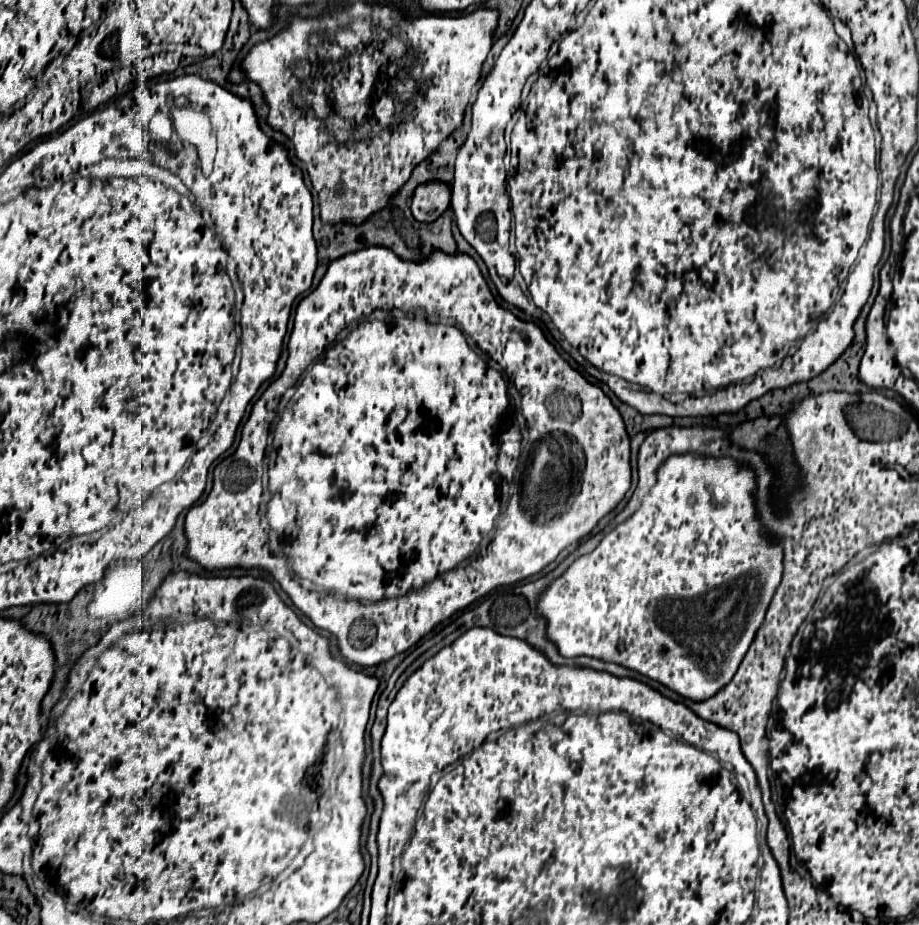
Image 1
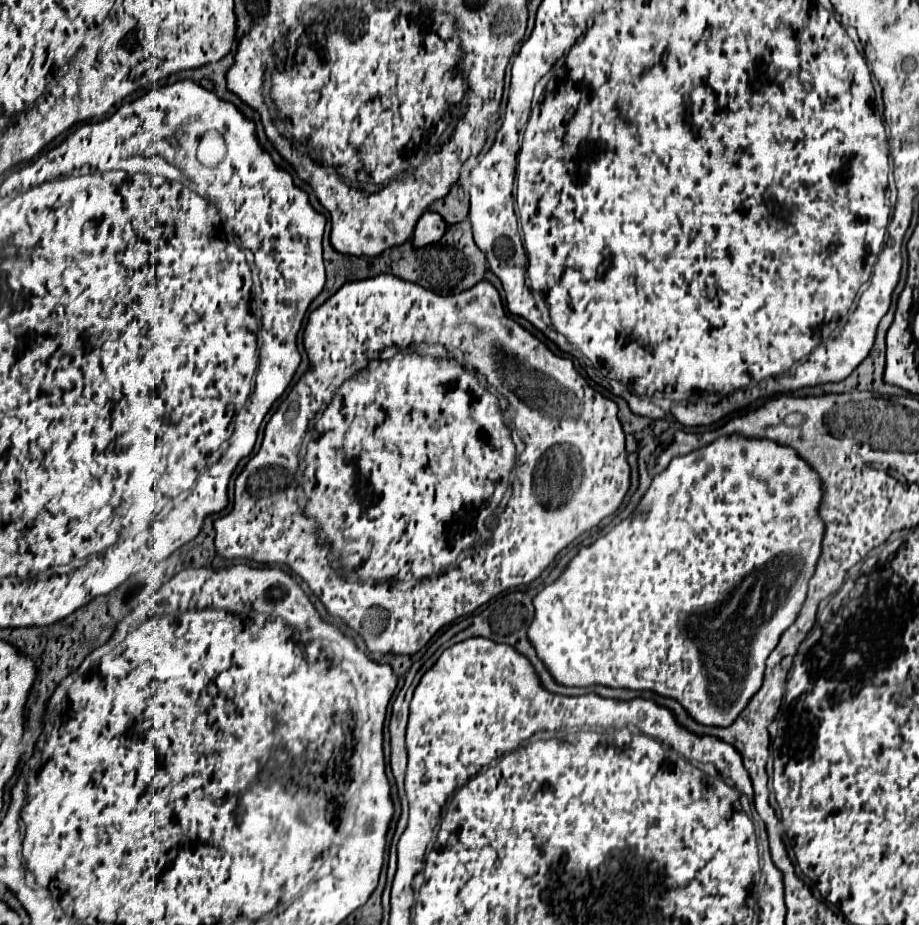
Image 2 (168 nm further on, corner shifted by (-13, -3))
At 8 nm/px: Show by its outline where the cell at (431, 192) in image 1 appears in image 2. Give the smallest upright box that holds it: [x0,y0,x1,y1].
[414,213,446,247]

